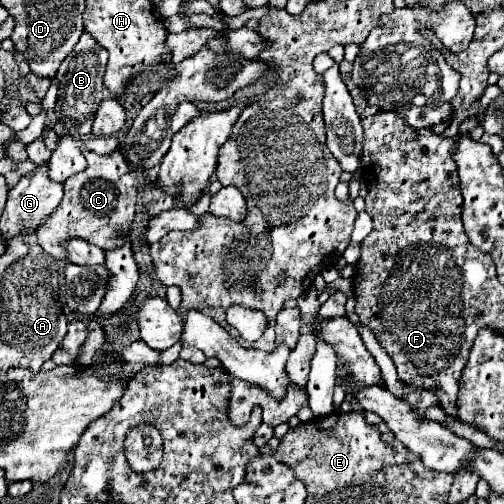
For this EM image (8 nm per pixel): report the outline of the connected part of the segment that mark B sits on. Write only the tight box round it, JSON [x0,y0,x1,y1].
[53,31,107,135]

